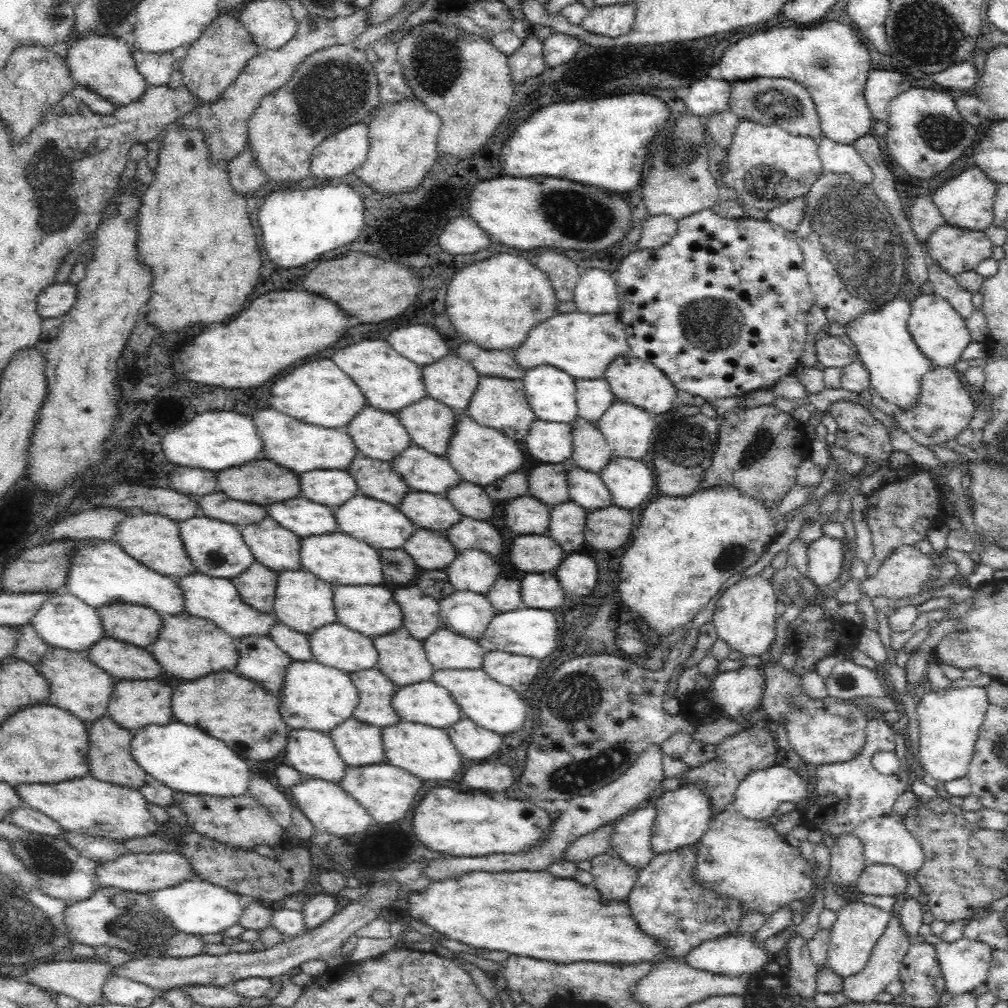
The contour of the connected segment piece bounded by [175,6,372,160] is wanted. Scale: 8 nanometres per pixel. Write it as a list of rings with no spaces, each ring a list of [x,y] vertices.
[[[370,6],[351,12],[346,16],[324,18],[308,13],[303,20],[297,22],[296,34],[284,46],[272,50],[260,48],[248,65],[226,88],[218,100],[202,102],[190,114],[175,121],[180,127],[202,127],[209,141],[210,152],[214,159],[228,159],[235,157],[248,143],[248,119],[260,104],[266,93],[272,92],[286,84],[296,68],[302,64],[307,56],[317,50],[337,44],[351,44],[362,34],[370,24]]]

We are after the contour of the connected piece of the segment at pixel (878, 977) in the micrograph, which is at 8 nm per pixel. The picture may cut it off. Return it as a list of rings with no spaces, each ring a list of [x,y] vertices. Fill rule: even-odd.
[[[892,912],[886,930],[870,953],[867,965],[858,974],[845,978],[842,994],[851,1002],[870,1003],[878,994],[883,992],[883,988],[886,988],[887,984],[897,982],[902,959],[913,943],[912,937],[906,933],[906,929],[902,925],[900,913]]]

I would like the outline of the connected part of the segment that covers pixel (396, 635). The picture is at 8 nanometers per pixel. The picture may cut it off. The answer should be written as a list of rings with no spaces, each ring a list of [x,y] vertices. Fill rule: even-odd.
[[[406,627],[371,639],[378,653],[375,666],[397,688],[430,681],[434,670],[427,659],[422,641],[414,638]]]

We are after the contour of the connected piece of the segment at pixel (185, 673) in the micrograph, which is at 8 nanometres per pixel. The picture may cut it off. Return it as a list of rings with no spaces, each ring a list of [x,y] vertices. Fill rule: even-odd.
[[[184,612],[164,616],[161,623],[158,640],[154,640],[154,644],[150,646],[150,652],[166,674],[194,680],[210,672],[220,672],[220,670],[232,672],[236,668],[238,660],[236,638],[211,620],[190,616]]]

